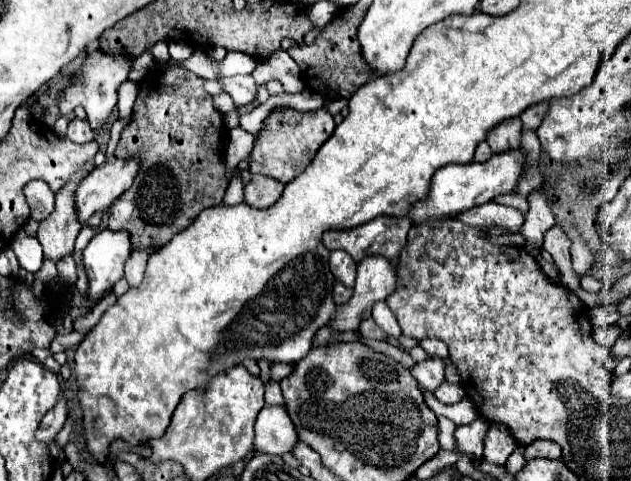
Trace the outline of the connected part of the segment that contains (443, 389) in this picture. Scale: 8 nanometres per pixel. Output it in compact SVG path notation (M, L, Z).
M443 383L439 385L439 389L435 391L435 397L445 403L445 405L453 405L453 403L459 403L465 395L465 391L459 387L459 385L453 385L453 383Z

